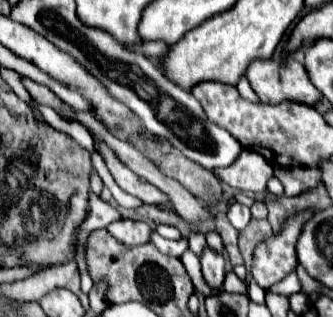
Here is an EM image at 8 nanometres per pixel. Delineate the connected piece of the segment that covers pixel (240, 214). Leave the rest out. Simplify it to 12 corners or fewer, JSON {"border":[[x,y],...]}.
{"border":[[231,204],[227,218],[235,230],[249,224],[249,208]]}

